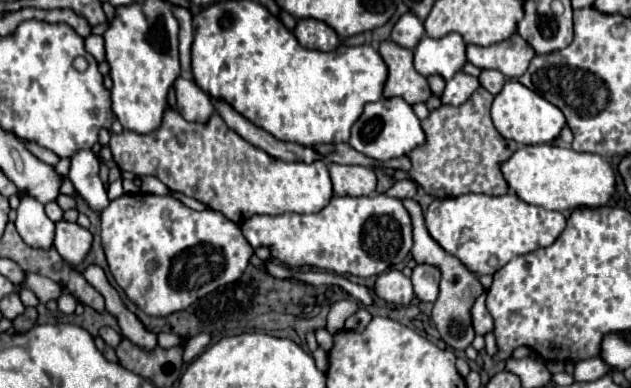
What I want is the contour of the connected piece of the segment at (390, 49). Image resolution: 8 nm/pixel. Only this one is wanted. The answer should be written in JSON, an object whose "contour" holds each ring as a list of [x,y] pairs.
{"contour":[[[383,40],[379,44],[379,54],[389,68],[389,78],[385,82],[383,96],[399,96],[409,104],[425,102],[431,96],[427,78],[413,68],[413,52],[401,48],[393,40]]]}

